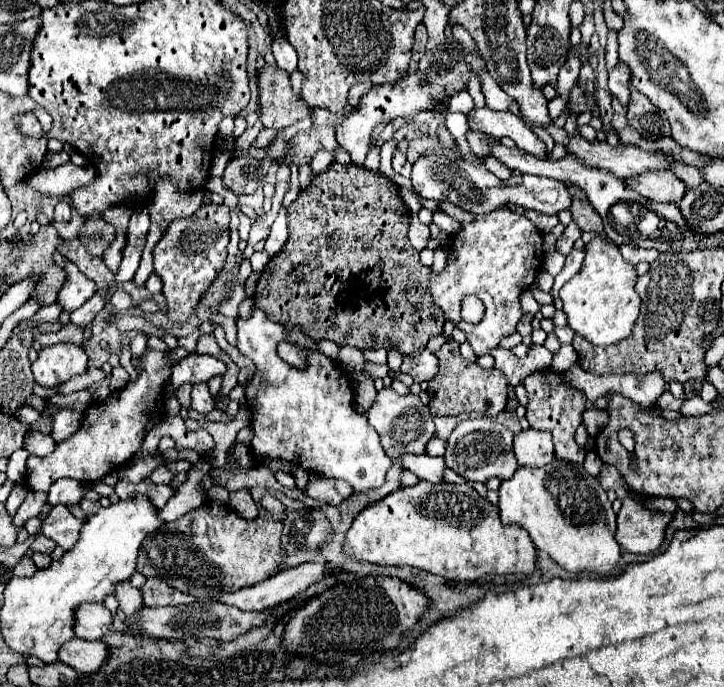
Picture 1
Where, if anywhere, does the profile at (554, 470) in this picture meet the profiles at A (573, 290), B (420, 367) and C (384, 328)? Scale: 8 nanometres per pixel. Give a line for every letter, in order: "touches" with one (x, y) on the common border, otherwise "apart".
A: apart
B: apart
C: apart

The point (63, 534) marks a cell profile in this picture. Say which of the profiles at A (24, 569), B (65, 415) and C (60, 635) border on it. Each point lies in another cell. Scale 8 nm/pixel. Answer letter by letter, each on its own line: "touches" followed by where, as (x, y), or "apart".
A: apart
B: apart
C: touches (77, 538)

